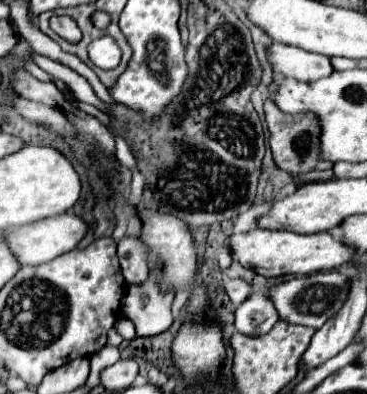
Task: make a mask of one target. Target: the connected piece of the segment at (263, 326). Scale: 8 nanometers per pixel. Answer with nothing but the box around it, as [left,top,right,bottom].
[235,293,279,337]

